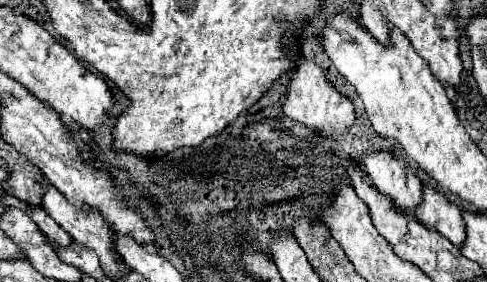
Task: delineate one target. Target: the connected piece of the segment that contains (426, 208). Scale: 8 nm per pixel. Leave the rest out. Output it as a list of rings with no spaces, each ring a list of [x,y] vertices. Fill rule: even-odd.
[[[422,187],[422,203],[418,205],[416,215],[422,223],[426,223],[426,227],[440,231],[440,235],[444,235],[450,243],[462,247],[466,239],[462,211],[444,193],[432,187]]]

